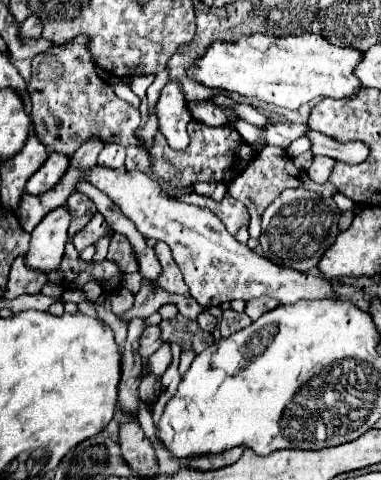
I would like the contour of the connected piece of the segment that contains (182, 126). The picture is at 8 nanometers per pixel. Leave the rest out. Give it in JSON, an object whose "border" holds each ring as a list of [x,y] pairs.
{"border":[[[170,81],[162,89],[162,95],[156,105],[156,115],[158,115],[158,129],[168,139],[168,145],[172,149],[188,147],[186,125],[192,121],[192,117],[188,115],[186,93],[178,81]]]}

